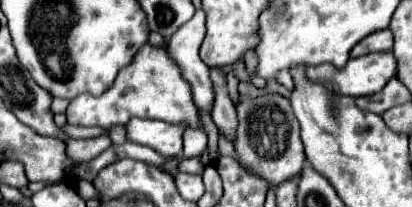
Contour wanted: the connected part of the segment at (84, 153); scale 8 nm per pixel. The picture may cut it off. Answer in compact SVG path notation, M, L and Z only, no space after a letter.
M99 135L93 139L69 139L67 141L67 155L77 161L77 163L85 163L89 159L93 159L95 155L99 155L101 151L105 151L111 145L109 135Z

